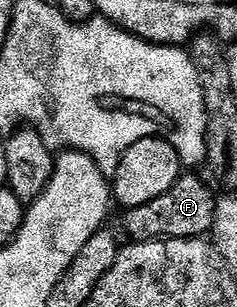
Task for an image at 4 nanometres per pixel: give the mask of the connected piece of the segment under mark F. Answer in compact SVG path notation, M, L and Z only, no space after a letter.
M183 174L168 189L168 193L148 201L148 205L136 205L125 212L126 231L136 243L150 243L154 239L197 239L206 237L214 230L214 205L216 195L210 192L211 184L197 179L197 174Z

